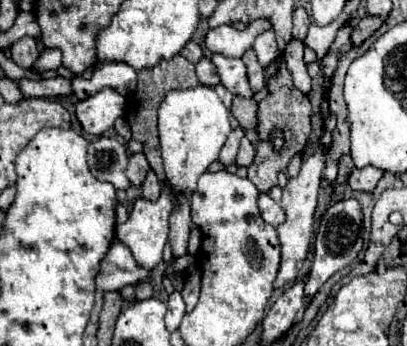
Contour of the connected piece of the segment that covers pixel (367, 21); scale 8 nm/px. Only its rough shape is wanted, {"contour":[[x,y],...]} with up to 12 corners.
{"contour":[[363,17],[351,33],[353,45],[361,45],[383,25],[383,17]]}

